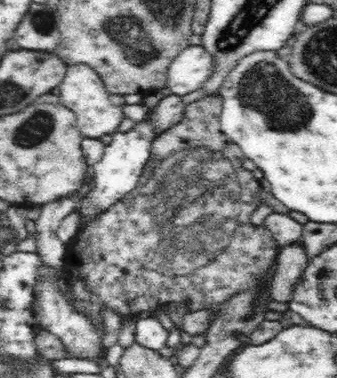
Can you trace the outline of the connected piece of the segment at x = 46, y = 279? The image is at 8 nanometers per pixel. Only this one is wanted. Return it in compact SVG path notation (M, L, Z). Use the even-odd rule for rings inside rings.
M69 196L69 198L61 198L57 202L45 204L38 220L32 223L30 235L35 237L36 253L41 258L41 264L39 264L36 270L36 279L33 285L33 300L29 303L29 306L37 322L37 326L41 330L55 334L63 341L66 350L70 352L70 358L86 360L94 357L105 358L107 351L102 352L100 350L102 337L99 337L99 333L95 331L95 327L93 327L91 321L72 309L69 301L61 293L61 285L59 285L59 280L63 278L62 268L64 267L66 244L57 237L57 230L62 218L66 214L69 214L69 212L75 211L73 209L74 202L75 197Z

